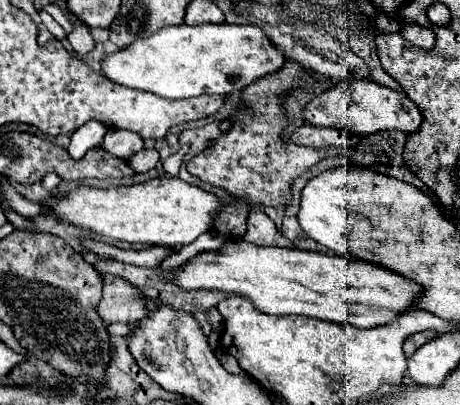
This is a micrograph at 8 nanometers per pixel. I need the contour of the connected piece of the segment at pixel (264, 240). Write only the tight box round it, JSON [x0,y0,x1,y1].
[240,211,290,247]

